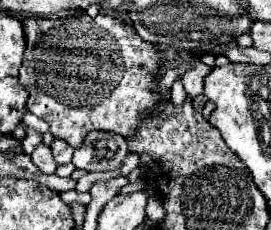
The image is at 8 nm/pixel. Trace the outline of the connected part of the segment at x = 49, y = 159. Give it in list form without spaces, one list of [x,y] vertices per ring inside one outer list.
[[[37,145],[37,149],[33,151],[31,155],[33,163],[39,167],[39,171],[51,175],[57,171],[57,163],[53,161],[53,155],[51,155],[51,149],[47,145]]]

